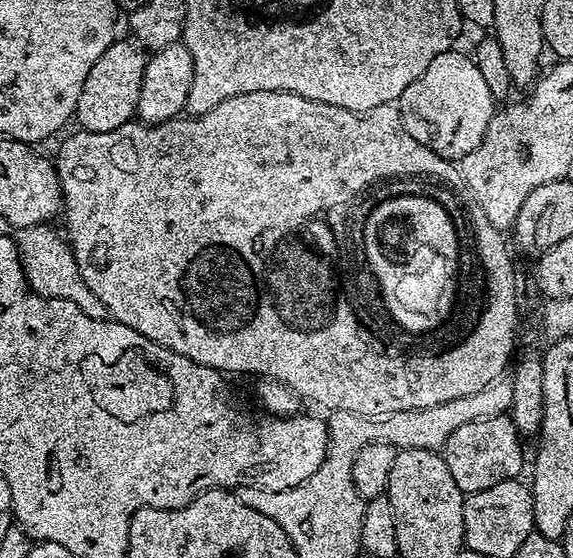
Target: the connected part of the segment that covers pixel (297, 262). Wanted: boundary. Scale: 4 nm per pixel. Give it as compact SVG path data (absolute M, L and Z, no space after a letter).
M252 92L227 98L219 102L215 110L207 110L207 114L202 116L186 115L168 120L166 124L150 126L130 122L110 132L76 131L58 146L55 159L57 181L61 183L64 231L67 233L67 243L75 254L79 274L83 274L83 282L87 282L87 286L91 286L91 294L107 306L110 317L123 326L131 326L131 330L151 338L167 350L183 354L203 366L211 366L222 374L250 372L253 378L278 380L302 401L310 400L313 404L322 404L325 410L347 410L360 416L390 416L392 412L439 406L443 402L451 402L451 398L475 394L475 390L483 390L483 386L506 375L505 367L509 364L513 339L517 336L517 276L513 273L513 260L509 257L510 245L498 228L484 230L475 240L475 250L483 250L487 270L487 307L485 316L481 316L481 328L477 328L474 336L469 336L469 344L461 344L449 356L428 359L411 356L404 359L382 354L370 346L361 330L350 322L342 302L335 295L333 280L329 276L329 259L325 256L325 252L329 252L329 232L325 232L319 221L313 220L313 184L321 184L321 176L349 176L349 180L357 180L357 184L361 184L361 180L373 180L375 174L385 172L437 172L437 176L445 176L445 180L451 182L462 180L454 161L444 160L435 154L435 150L427 150L423 142L415 142L415 138L407 134L400 111L393 104L384 104L370 112L358 114L290 92Z

